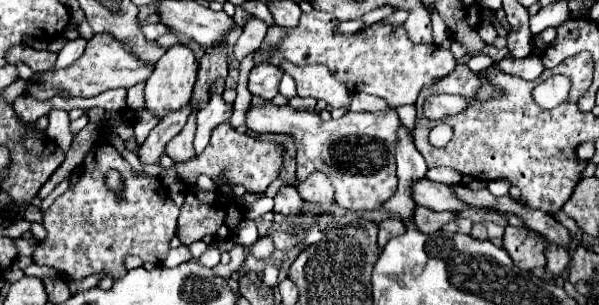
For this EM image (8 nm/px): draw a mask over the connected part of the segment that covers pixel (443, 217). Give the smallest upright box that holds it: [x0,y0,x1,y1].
[413,206,455,234]

